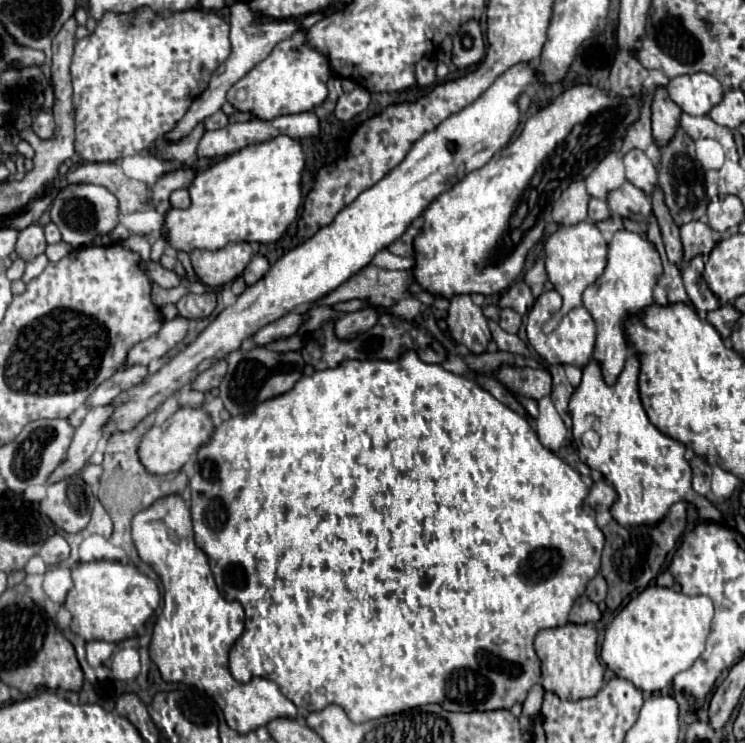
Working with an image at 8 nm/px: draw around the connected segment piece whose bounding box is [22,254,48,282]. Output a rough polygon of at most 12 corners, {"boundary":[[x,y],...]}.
{"boundary":[[46,254],[26,264],[24,282],[40,276],[48,264]]}

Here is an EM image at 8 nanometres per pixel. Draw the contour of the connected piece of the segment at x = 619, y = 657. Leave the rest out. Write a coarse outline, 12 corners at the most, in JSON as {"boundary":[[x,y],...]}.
{"boundary":[[648,586],[600,656],[644,692],[704,652],[714,602]]}

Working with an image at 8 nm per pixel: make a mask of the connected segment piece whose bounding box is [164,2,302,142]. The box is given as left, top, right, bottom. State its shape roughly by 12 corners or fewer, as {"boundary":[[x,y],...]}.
{"boundary":[[230,6],[232,54],[210,86],[164,138],[184,138],[222,108],[226,92],[276,42],[302,30],[298,20],[254,22]]}

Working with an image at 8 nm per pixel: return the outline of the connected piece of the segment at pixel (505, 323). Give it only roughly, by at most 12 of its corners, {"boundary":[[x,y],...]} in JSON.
{"boundary":[[510,308],[500,310],[502,330],[516,334],[522,316]]}

